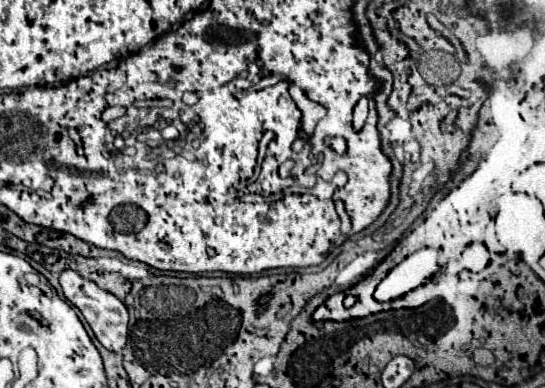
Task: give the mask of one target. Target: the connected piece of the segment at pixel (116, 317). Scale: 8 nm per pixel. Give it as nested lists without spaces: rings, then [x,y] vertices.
[[[67,269],[59,275],[59,283],[61,283],[61,289],[63,289],[67,301],[71,301],[83,313],[83,317],[87,319],[89,327],[93,329],[95,337],[99,339],[99,343],[109,351],[121,351],[123,345],[127,343],[127,323],[129,323],[129,313],[127,313],[127,307],[123,305],[123,301],[71,269]]]

